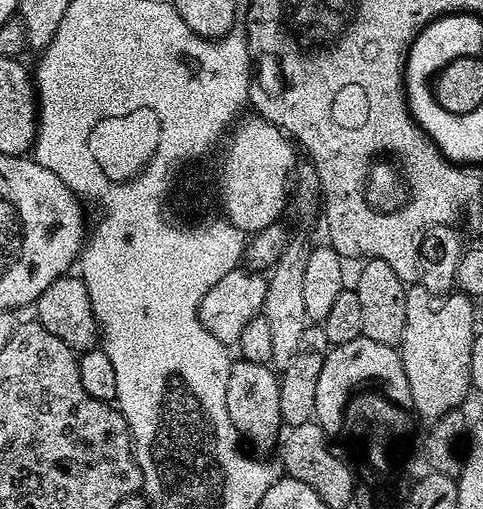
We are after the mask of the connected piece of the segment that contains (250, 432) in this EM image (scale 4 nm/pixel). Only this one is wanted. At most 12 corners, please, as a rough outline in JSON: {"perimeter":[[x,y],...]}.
{"perimeter":[[237,358],[226,413],[249,448],[273,450],[280,381],[268,363]]}

